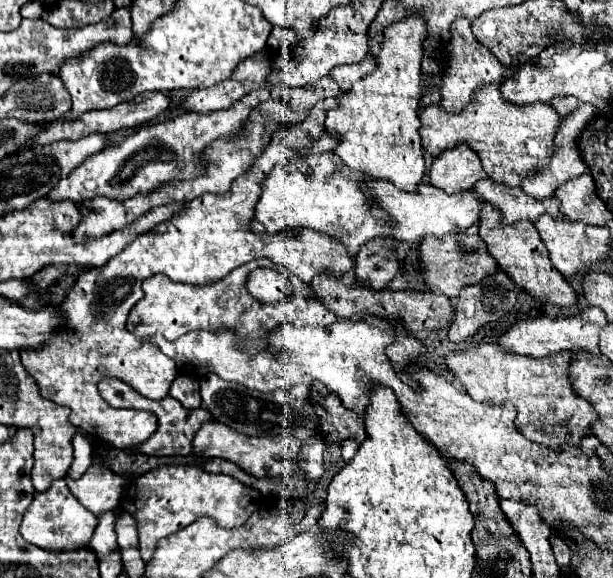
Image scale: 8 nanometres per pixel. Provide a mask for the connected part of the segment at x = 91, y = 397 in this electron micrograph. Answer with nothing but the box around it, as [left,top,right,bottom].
[22,98,352,450]

